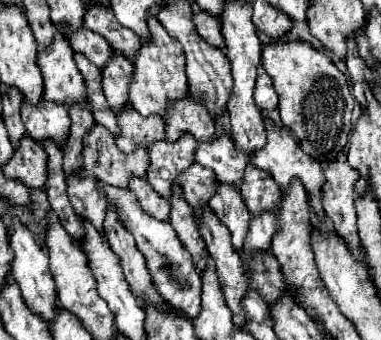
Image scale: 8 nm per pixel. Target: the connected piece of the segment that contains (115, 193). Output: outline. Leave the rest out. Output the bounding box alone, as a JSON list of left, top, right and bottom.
[98,181,202,319]

